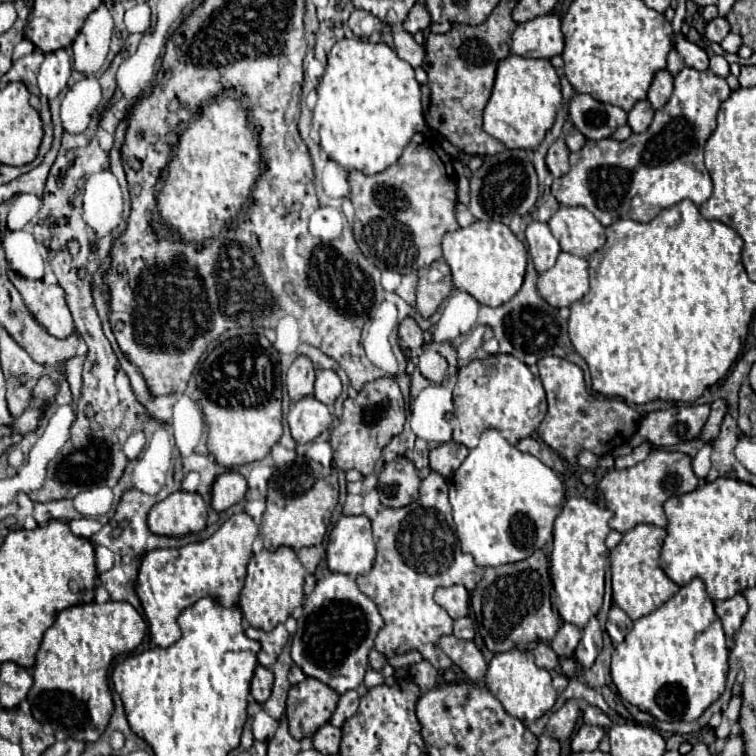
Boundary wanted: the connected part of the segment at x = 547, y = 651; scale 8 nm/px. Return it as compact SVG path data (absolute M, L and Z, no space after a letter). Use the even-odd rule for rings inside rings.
M538 643L532 653L534 653L534 659L536 659L536 665L542 667L542 669L554 669L560 663L558 655L544 643Z

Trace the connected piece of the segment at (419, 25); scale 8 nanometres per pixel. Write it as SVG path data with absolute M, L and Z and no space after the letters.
M416 3L414 9L410 9L410 13L408 13L406 21L404 21L404 29L414 35L416 31L424 31L428 27L430 27L430 15L428 15L424 5Z

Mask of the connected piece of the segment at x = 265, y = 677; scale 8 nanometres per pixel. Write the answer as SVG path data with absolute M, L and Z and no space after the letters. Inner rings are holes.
M258 665L254 671L254 677L252 677L252 687L250 687L252 697L258 703L264 703L272 693L272 685L274 685L274 673L270 669Z

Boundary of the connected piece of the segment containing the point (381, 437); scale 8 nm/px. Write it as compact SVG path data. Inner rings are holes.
M380 377L366 383L354 399L344 401L344 413L340 417L340 423L330 433L334 465L344 471L356 469L362 475L370 475L374 471L374 463L382 455L382 449L390 443L394 435L402 433L404 419L404 397L392 377Z

